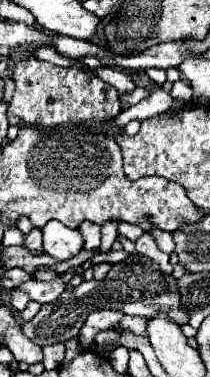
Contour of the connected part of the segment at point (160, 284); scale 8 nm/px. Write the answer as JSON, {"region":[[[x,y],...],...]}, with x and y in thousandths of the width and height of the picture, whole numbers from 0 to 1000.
{"region":[[[624,674],[595,695],[538,700],[500,743],[386,748],[357,769],[338,769],[338,775],[310,769],[262,801],[205,806],[195,822],[176,828],[176,838],[148,854],[119,854],[100,865],[100,875],[119,891],[138,891],[186,918],[319,907],[319,902],[376,891],[376,875],[405,859],[414,838],[471,817],[576,822],[586,833],[681,838],[681,844],[719,844],[748,828],[786,828],[786,833],[805,833],[805,844],[824,844],[862,865],[900,854],[900,833],[862,817],[843,743],[824,732],[786,732],[729,690],[710,690],[671,674]]]}

